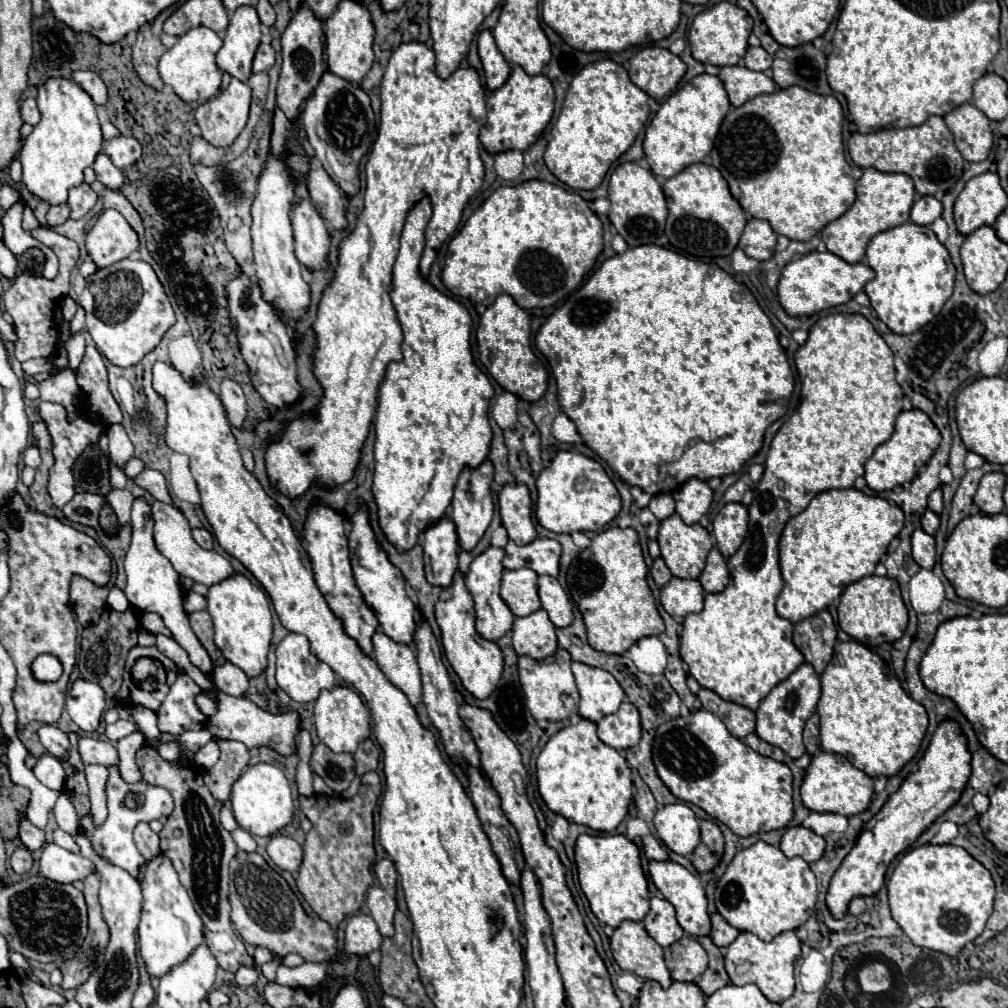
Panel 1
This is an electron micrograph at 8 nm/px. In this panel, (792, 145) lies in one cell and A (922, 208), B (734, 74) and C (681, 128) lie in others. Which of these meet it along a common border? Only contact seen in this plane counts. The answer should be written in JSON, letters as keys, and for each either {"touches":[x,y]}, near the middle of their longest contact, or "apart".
{"A":"apart","B":{"touches":[754,96]},"C":{"touches":[718,132]}}

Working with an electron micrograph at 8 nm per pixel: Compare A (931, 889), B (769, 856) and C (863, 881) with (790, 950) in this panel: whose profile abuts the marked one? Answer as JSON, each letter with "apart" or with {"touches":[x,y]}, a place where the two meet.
{"A":"apart","B":{"touches":[761,938]},"C":"apart"}

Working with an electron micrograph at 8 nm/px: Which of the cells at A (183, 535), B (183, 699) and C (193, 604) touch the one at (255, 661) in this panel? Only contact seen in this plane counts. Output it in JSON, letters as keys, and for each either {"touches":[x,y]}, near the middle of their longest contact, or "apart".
{"A":{"touches":[222,580]},"B":"apart","C":{"touches":[206,602]}}

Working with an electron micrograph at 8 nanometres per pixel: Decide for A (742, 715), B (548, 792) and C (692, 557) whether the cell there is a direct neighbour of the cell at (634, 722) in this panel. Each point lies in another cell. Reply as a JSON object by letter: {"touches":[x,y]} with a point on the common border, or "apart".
{"A":"apart","B":{"touches":[605,742]},"C":"apart"}

